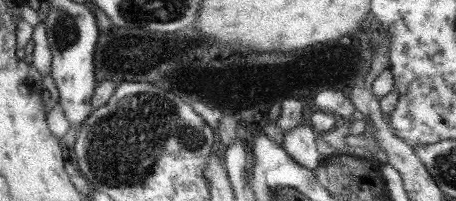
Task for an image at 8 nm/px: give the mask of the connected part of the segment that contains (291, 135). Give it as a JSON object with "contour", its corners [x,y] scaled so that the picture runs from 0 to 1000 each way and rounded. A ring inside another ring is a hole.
{"contour":[[[658,612],[640,647],[623,657],[616,731],[636,776],[636,791],[654,806],[662,836],[686,851],[700,821],[700,766],[689,711],[693,667],[684,632]]]}

